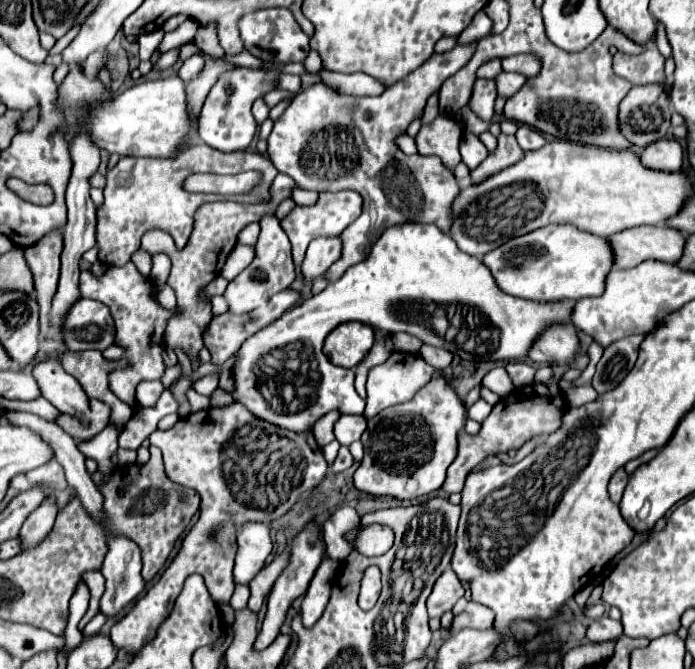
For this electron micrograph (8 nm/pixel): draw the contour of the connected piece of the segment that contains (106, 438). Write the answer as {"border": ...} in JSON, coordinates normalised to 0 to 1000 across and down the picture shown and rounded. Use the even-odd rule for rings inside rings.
{"border":[[[155,635],[150,644],[144,644],[135,656],[112,662],[112,671],[121,677],[121,683],[135,686],[141,692],[141,707],[155,716],[155,707],[167,701],[167,692],[161,692],[161,680],[170,671],[170,650],[176,638]]]}

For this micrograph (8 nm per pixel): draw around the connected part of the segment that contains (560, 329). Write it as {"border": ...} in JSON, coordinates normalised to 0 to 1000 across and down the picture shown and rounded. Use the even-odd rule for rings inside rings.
{"border":[[[823,483],[788,486],[760,522],[760,537],[771,546],[820,543],[832,531],[832,504]]]}

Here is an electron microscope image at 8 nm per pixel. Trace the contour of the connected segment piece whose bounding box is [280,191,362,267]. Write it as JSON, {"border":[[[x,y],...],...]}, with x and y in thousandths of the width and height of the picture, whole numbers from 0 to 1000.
{"border":[[[486,286],[486,288],[460,288],[458,300],[452,306],[426,306],[420,312],[420,318],[414,318],[403,336],[412,345],[417,363],[420,363],[420,384],[423,384],[423,396],[432,399],[432,393],[437,390],[437,378],[440,369],[449,357],[455,354],[483,354],[492,348],[492,342],[498,342],[515,321],[521,318],[521,294],[512,286]]]}

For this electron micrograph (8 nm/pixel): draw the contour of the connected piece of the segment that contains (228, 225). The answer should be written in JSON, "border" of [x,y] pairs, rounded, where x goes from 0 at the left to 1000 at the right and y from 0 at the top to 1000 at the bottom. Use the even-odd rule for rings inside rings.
{"border":[[[400,259],[391,280],[388,280],[388,300],[383,303],[368,303],[368,306],[357,306],[357,303],[340,303],[340,300],[308,300],[308,303],[294,303],[291,309],[285,309],[282,315],[282,330],[279,330],[279,348],[271,360],[271,366],[256,375],[253,366],[249,363],[247,354],[230,344],[216,342],[213,348],[207,348],[204,354],[204,372],[213,375],[216,381],[224,381],[224,378],[239,378],[245,381],[247,387],[247,405],[245,405],[245,414],[242,414],[242,426],[253,435],[253,444],[256,444],[256,462],[259,468],[250,471],[245,480],[242,480],[242,489],[239,489],[239,516],[245,522],[262,522],[268,528],[268,534],[273,537],[276,543],[276,552],[282,555],[285,546],[288,546],[288,537],[285,537],[285,528],[288,522],[294,519],[294,510],[291,510],[291,501],[305,477],[305,465],[302,465],[302,450],[288,450],[285,438],[294,426],[299,426],[319,402],[328,378],[334,375],[334,369],[340,366],[340,351],[345,348],[348,339],[354,339],[357,333],[363,330],[374,330],[374,318],[394,318],[400,303],[412,294],[417,294],[417,286],[426,274],[409,262],[409,259]]]}

